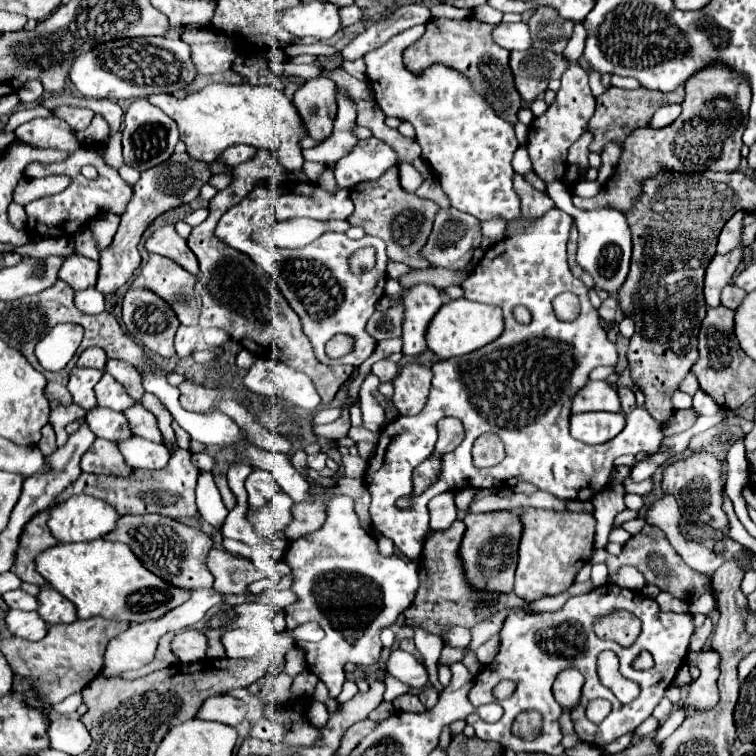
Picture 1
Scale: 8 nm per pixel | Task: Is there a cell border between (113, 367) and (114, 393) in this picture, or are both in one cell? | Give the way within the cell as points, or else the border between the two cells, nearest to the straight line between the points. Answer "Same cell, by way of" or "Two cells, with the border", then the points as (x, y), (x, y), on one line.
Two cells, with the border (104, 371), (110, 374), (110, 376), (113, 376), (122, 386), (124, 386), (126, 392), (132, 398), (134, 398), (134, 400), (137, 403)

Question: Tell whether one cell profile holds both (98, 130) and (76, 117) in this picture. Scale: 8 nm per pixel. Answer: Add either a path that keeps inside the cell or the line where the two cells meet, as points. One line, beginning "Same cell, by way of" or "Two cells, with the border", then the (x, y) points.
Two cells, with the border (75, 131), (86, 130), (86, 128), (88, 128), (88, 126), (90, 126), (90, 124), (92, 123), (92, 120), (94, 119), (95, 115)

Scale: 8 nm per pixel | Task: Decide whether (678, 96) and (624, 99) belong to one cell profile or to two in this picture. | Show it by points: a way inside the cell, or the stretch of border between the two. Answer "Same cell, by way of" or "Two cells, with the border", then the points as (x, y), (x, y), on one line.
Same cell, by way of (651, 94)

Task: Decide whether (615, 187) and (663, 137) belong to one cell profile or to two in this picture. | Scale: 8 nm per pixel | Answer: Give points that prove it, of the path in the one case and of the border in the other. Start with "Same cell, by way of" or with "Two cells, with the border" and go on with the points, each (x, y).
Same cell, by way of (642, 168)

